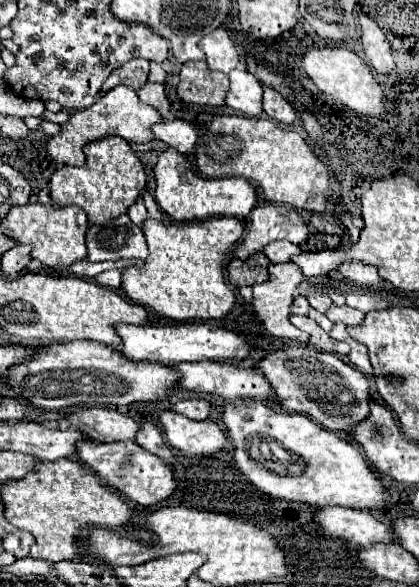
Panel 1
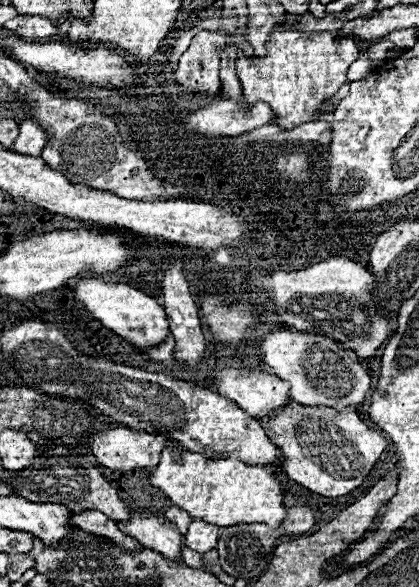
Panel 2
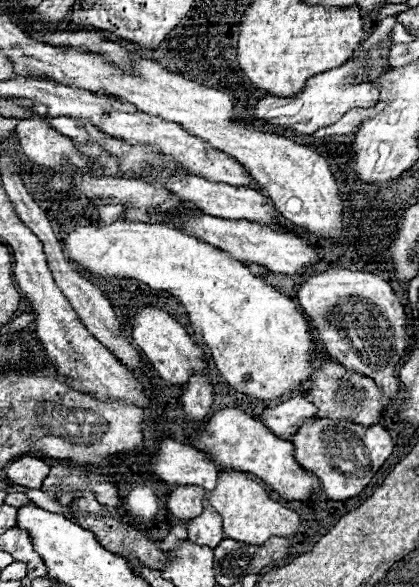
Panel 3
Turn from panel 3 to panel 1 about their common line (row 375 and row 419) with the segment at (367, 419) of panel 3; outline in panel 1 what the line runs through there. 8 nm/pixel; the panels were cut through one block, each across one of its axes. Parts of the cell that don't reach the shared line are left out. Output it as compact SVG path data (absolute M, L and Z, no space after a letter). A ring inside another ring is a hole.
M288 344L280 350L268 352L258 362L258 368L270 380L272 390L276 392L276 402L280 402L286 412L308 414L314 422L328 430L350 432L352 424L364 420L370 414L368 378L332 352Z

